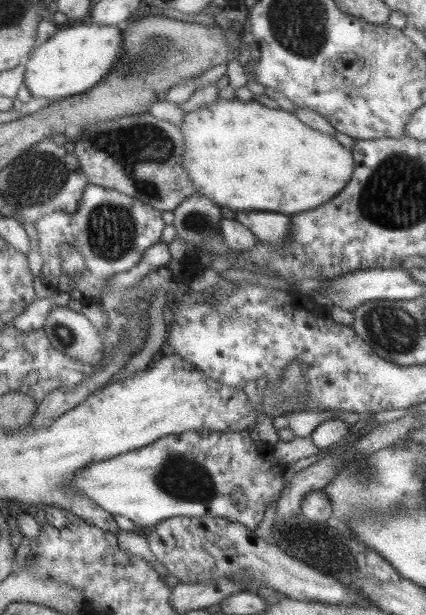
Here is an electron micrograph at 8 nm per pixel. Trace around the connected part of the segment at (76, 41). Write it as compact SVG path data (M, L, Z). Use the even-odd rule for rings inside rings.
M88 23L59 29L41 41L24 61L22 85L27 86L35 99L49 99L51 102L85 93L109 73L118 60L121 48L122 26Z

